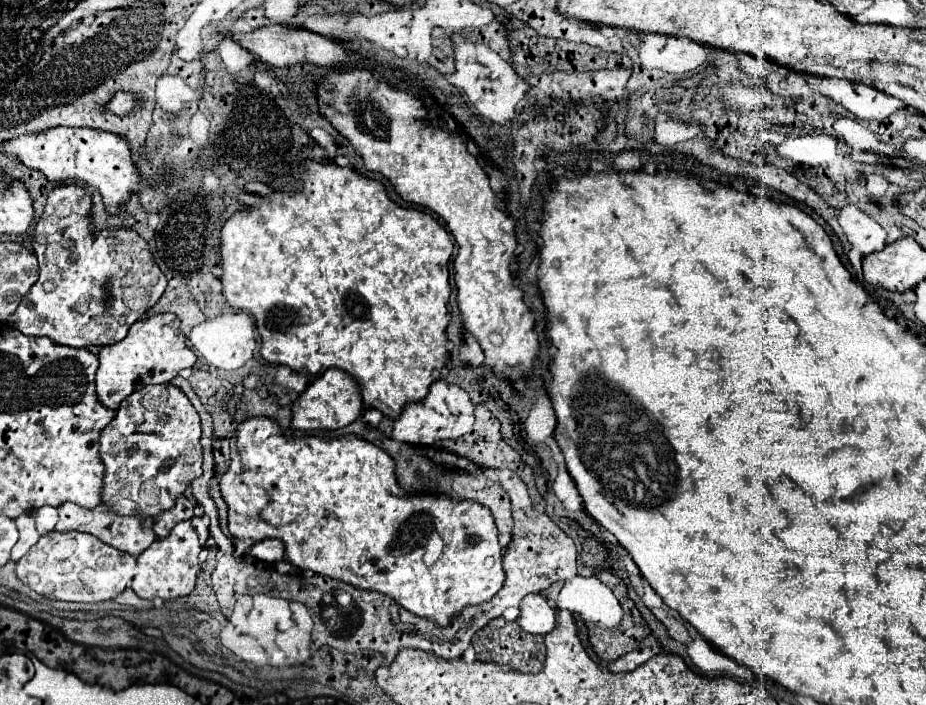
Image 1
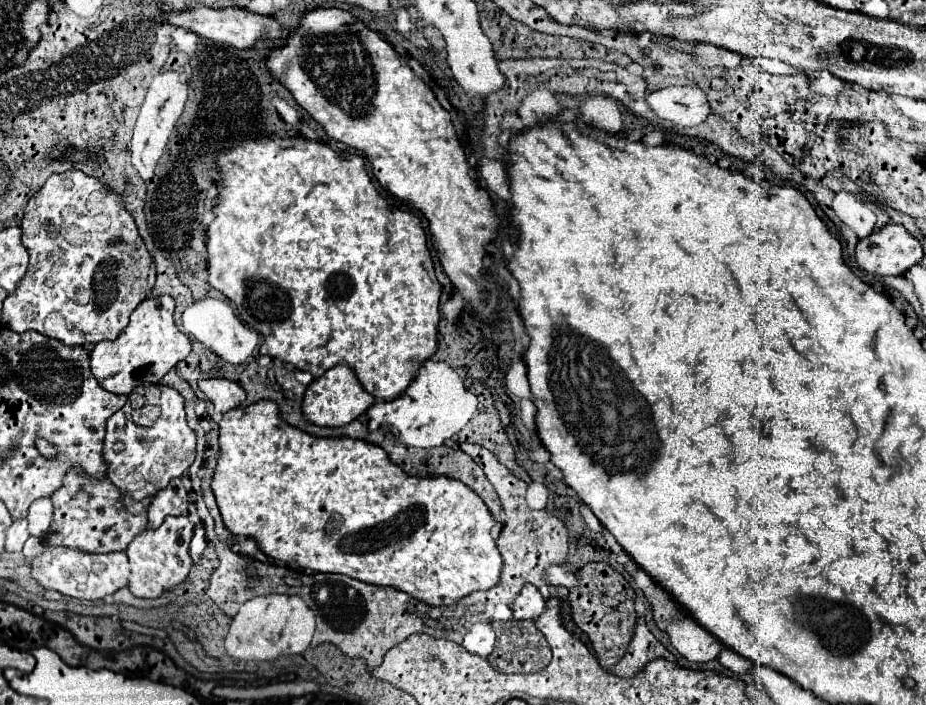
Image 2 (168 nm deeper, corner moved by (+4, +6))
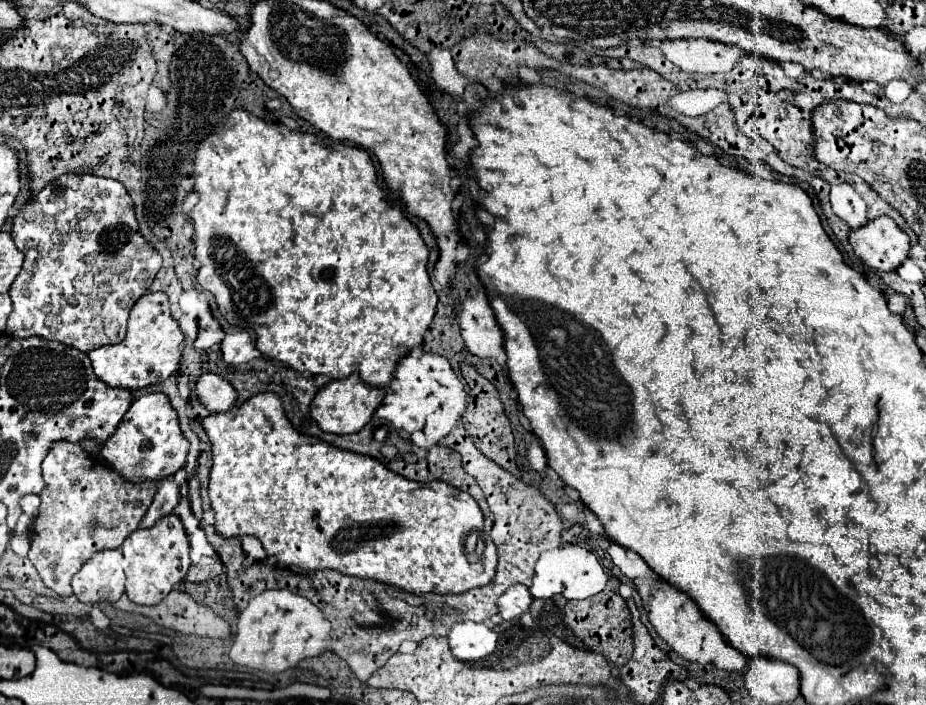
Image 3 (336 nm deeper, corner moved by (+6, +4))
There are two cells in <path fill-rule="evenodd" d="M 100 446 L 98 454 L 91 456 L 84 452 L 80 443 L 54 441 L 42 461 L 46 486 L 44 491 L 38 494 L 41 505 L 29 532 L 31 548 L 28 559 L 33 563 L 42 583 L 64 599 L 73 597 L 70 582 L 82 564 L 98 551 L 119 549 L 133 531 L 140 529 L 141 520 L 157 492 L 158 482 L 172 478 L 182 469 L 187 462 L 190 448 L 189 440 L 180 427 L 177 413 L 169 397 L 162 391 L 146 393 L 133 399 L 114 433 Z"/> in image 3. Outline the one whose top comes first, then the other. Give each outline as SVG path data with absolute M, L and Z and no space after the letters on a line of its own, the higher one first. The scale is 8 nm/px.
M162 391L146 393L133 399L129 410L114 433L102 444L96 455L125 482L160 482L182 469L187 462L190 444L180 427L177 413Z
M65 440L50 444L49 452L42 461L42 474L46 486L44 491L38 494L41 505L29 532L31 548L28 559L45 586L52 589L58 597L71 599L73 594L70 582L82 564L98 551L119 549L133 531L140 529L141 520L157 492L158 482L125 482L125 479L112 471L105 462L84 452L82 444Z

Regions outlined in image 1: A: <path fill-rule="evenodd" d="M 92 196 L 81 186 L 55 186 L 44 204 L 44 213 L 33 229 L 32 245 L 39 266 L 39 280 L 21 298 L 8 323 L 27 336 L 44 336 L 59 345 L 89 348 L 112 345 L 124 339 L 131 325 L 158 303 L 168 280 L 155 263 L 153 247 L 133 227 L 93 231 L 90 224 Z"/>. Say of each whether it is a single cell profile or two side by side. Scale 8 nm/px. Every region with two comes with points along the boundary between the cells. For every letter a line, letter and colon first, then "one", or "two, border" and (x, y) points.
A: one

